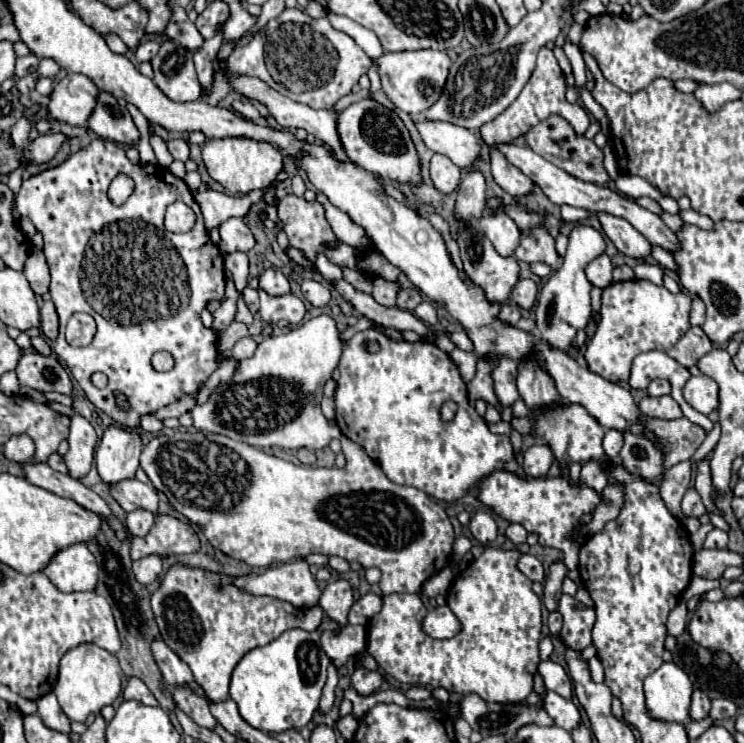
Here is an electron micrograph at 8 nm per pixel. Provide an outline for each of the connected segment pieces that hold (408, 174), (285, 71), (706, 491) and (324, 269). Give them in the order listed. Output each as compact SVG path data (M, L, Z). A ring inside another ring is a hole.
M371 97L351 103L337 117L337 133L347 157L365 171L377 173L387 181L419 183L419 157L403 121Z
M285 9L279 17L271 19L245 47L235 49L229 55L227 63L229 63L229 69L233 73L259 77L261 81L265 81L267 85L271 85L279 93L287 95L289 99L303 103L303 105L309 105L313 109L331 109L337 99L351 93L351 87L371 67L371 59L367 57L367 53L347 33L333 29L325 17L311 19L301 9Z
M707 453L699 465L697 465L697 477L695 477L695 489L699 491L699 495L703 497L703 503L707 505L709 511L717 511L717 507L713 505L711 501L711 473L709 473L709 459L711 459L711 453Z
M319 253L317 255L317 261L315 261L315 265L317 265L317 271L319 271L319 275L329 283L329 285L333 285L335 281L339 281L341 277L343 277L343 273L341 273L341 269L339 267L333 267L333 263L323 255L323 253Z

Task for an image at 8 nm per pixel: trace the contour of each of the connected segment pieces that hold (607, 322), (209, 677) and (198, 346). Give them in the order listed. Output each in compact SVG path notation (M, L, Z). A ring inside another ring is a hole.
M645 279L613 283L603 291L601 323L591 337L585 359L593 373L613 383L627 381L631 361L645 351L669 351L690 328L691 297L683 291L671 293L663 285Z
M181 565L167 571L161 587L151 595L151 605L163 641L189 665L195 681L213 703L229 697L231 673L251 649L263 647L295 627L315 631L323 617L319 605L299 609L273 597L255 597L233 587L225 575Z
M95 139L95 141L91 141L85 149L81 149L79 153L67 157L61 165L57 165L57 167L53 167L53 169L47 169L47 171L41 171L41 173L37 173L37 175L25 179L23 185L21 185L21 189L19 189L19 193L17 193L17 211L19 211L21 217L29 217L29 219L33 221L33 225L37 227L37 231L43 233L43 239L45 239L43 253L45 253L45 257L47 257L49 269L51 269L51 289L49 289L49 293L51 293L51 299L53 299L53 303L55 303L55 307L57 307L57 313L59 313L59 319L61 319L61 323L59 323L59 337L57 337L57 341L55 341L53 351L57 353L57 357L61 357L61 359L67 363L69 371L73 373L73 377L77 379L77 383L81 385L81 389L85 391L85 395L89 397L89 401L91 401L97 409L105 411L105 413L107 413L115 423L119 423L121 427L139 429L139 421L141 421L143 415L149 415L149 413L153 413L153 411L157 411L157 409L161 409L161 407L165 407L165 405L169 405L169 403L179 401L179 399L185 397L185 395L193 395L195 391L199 391L199 387L209 379L209 375L211 375L211 373L219 367L219 363L221 363L221 353L219 353L219 349L217 349L217 335L215 335L215 331L203 327L201 311L203 311L203 303L209 303L209 301L213 301L213 299L221 299L221 297L223 297L225 271L223 271L223 257L221 257L221 251L219 251L217 245L211 241L211 237L209 237L209 233L207 233L207 229L205 229L205 225L203 225L203 217L201 217L199 205L197 205L195 199L191 197L189 187L185 185L183 179L177 179L171 171L167 171L167 167L161 167L161 165L147 165L147 163L135 163L135 165L133 165L133 163L125 157L125 151L123 151L121 145L117 145L117 143L113 143L113 141L105 141L105 139ZM117 173L125 173L125 175L129 175L129 177L135 181L135 191L133 191L133 195L131 195L121 207L115 207L115 205L107 199L107 185L113 181L113 177L115 177ZM173 201L183 201L185 205L189 205L189 207L195 211L197 223L195 223L195 227L193 227L191 231L187 231L187 233L169 233L169 231L165 231L165 225L163 225L165 209L167 209L167 205L171 205ZM77 311L89 313L89 315L97 321L97 333L95 333L93 341L91 341L87 347L71 347L69 343L65 343L65 325L67 325L69 317L71 317L73 313L77 313ZM157 351L173 351L175 365L173 365L171 371L159 373L159 371L153 369L151 357L153 357L153 353L157 353ZM95 371L101 371L101 373L107 375L109 383L107 383L105 389L93 387L93 383L91 383L89 377L91 377L91 373L95 373ZM113 391L121 391L121 393L127 395L127 399L129 399L129 403L131 403L131 411L129 411L129 413L119 411L119 407L115 405L115 399L113 399Z

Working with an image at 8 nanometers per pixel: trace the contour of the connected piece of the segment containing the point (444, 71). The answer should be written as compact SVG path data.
M433 49L385 53L383 57L377 59L377 63L385 95L395 103L395 107L399 107L409 115L419 115L427 111L439 99L451 67L451 59L447 57L447 53Z

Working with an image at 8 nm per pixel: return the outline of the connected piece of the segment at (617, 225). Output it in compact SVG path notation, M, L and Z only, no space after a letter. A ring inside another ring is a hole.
M599 211L597 219L599 219L605 235L613 241L613 245L621 253L635 257L635 259L643 259L651 253L651 243L625 219L619 219L615 215L607 215L605 211Z

